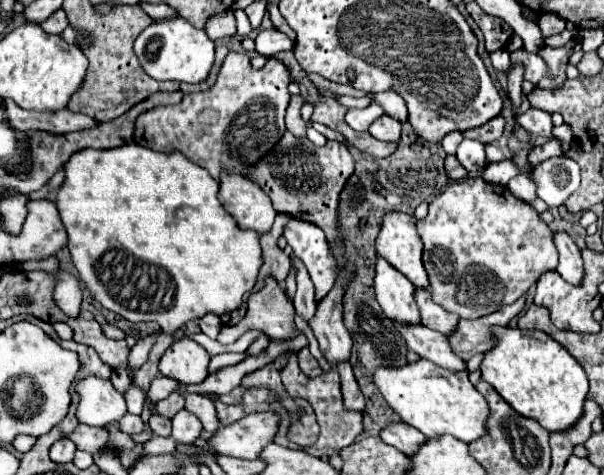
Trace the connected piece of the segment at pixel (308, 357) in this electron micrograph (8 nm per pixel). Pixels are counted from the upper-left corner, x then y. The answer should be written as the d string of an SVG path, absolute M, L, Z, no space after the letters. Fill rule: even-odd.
M303 347L299 353L299 367L303 369L303 373L307 373L307 377L317 377L317 375L321 375L321 367L319 367L319 363L313 359L313 355L309 353L309 349L307 347Z

